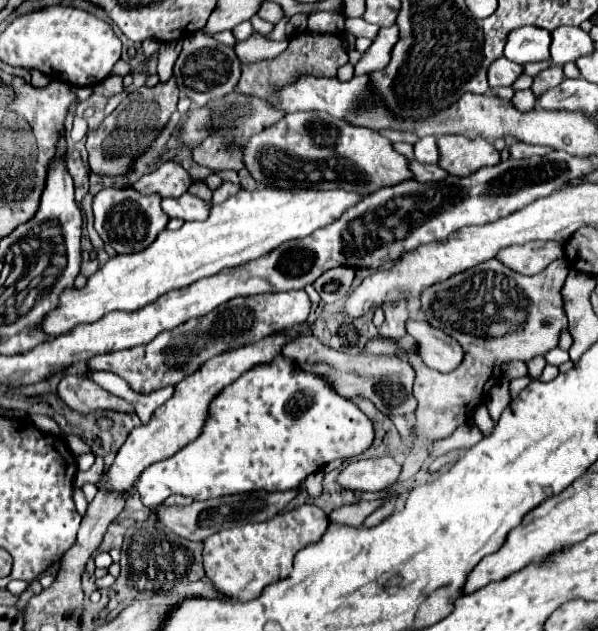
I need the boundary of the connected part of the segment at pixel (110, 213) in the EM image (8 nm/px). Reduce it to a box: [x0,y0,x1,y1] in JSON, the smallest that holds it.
[93,188,169,254]

